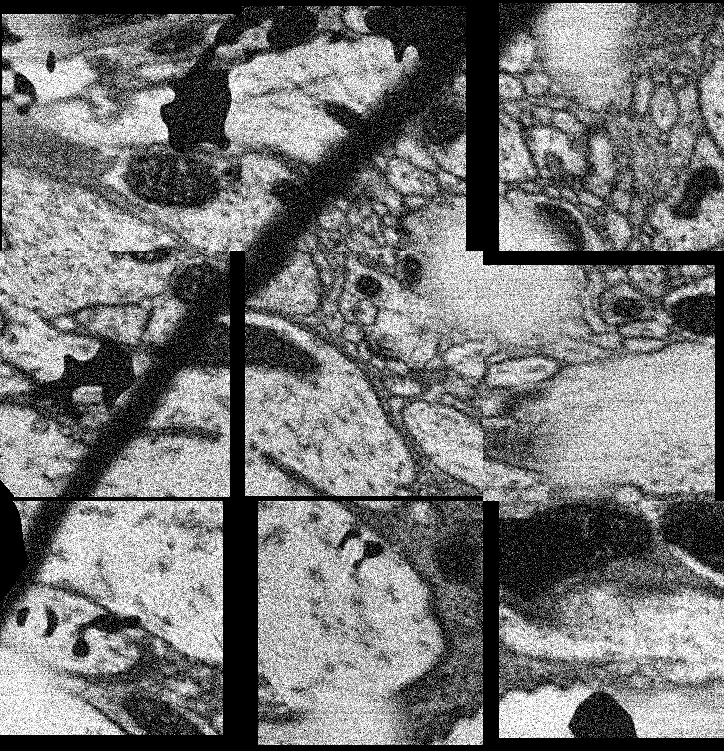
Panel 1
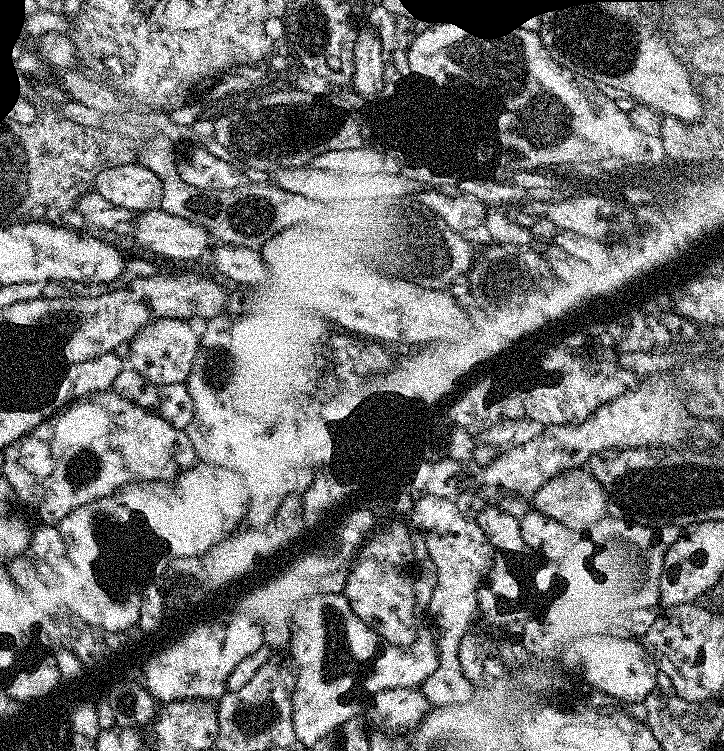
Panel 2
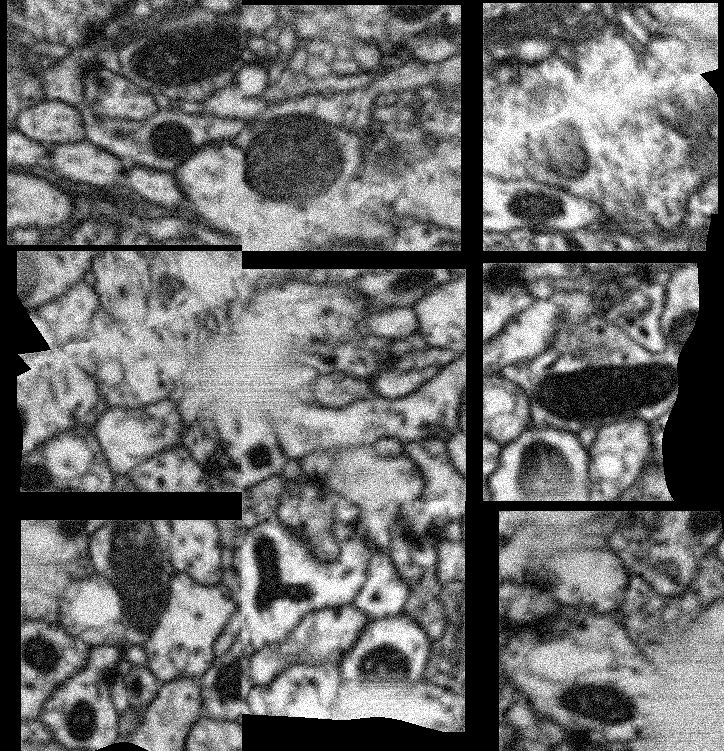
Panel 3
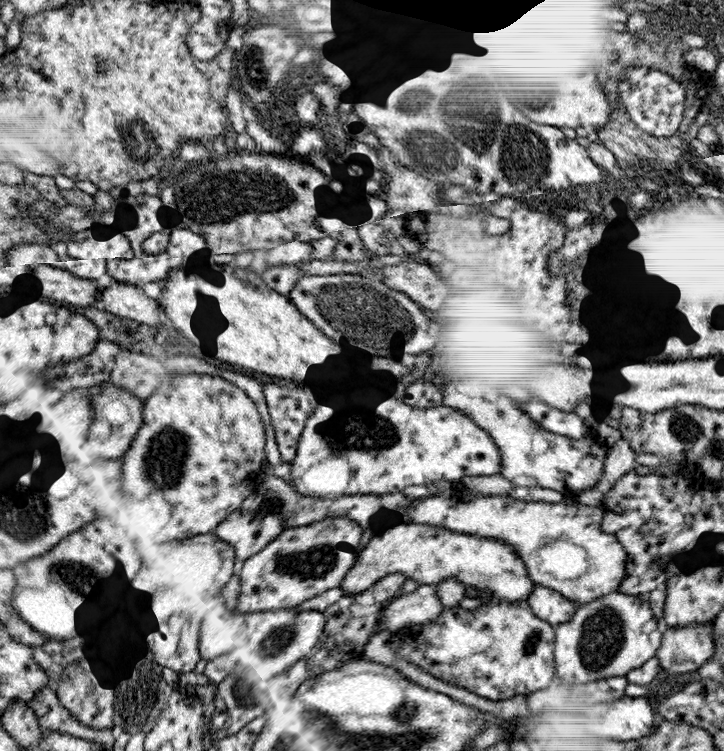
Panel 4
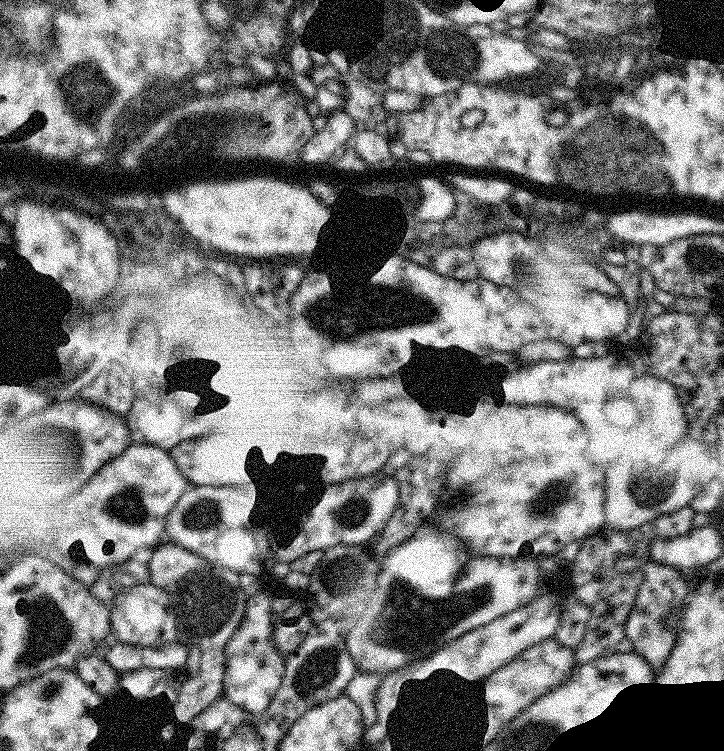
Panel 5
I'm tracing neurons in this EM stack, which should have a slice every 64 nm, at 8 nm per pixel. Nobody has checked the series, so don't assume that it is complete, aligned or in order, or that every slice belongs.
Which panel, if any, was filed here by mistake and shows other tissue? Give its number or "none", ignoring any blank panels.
1

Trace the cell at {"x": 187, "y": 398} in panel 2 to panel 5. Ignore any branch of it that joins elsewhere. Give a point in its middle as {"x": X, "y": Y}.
{"x": 114, "y": 388}

